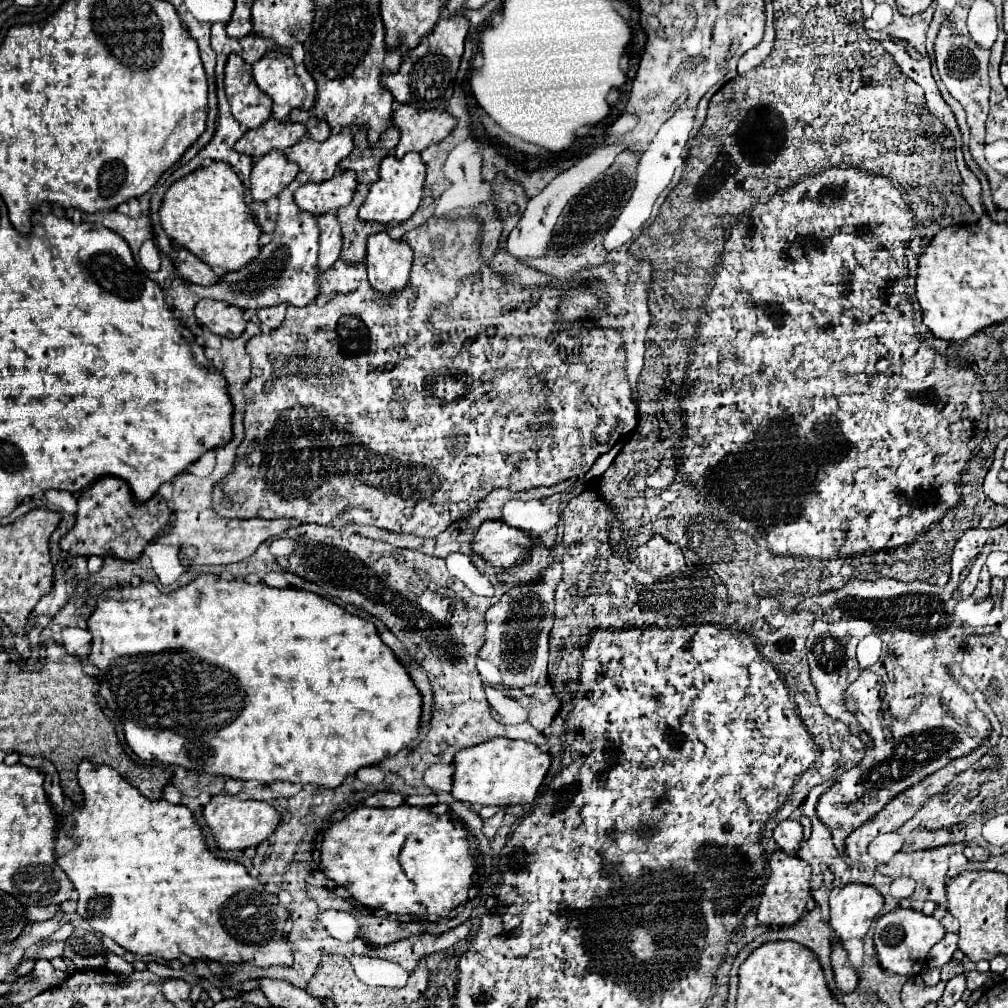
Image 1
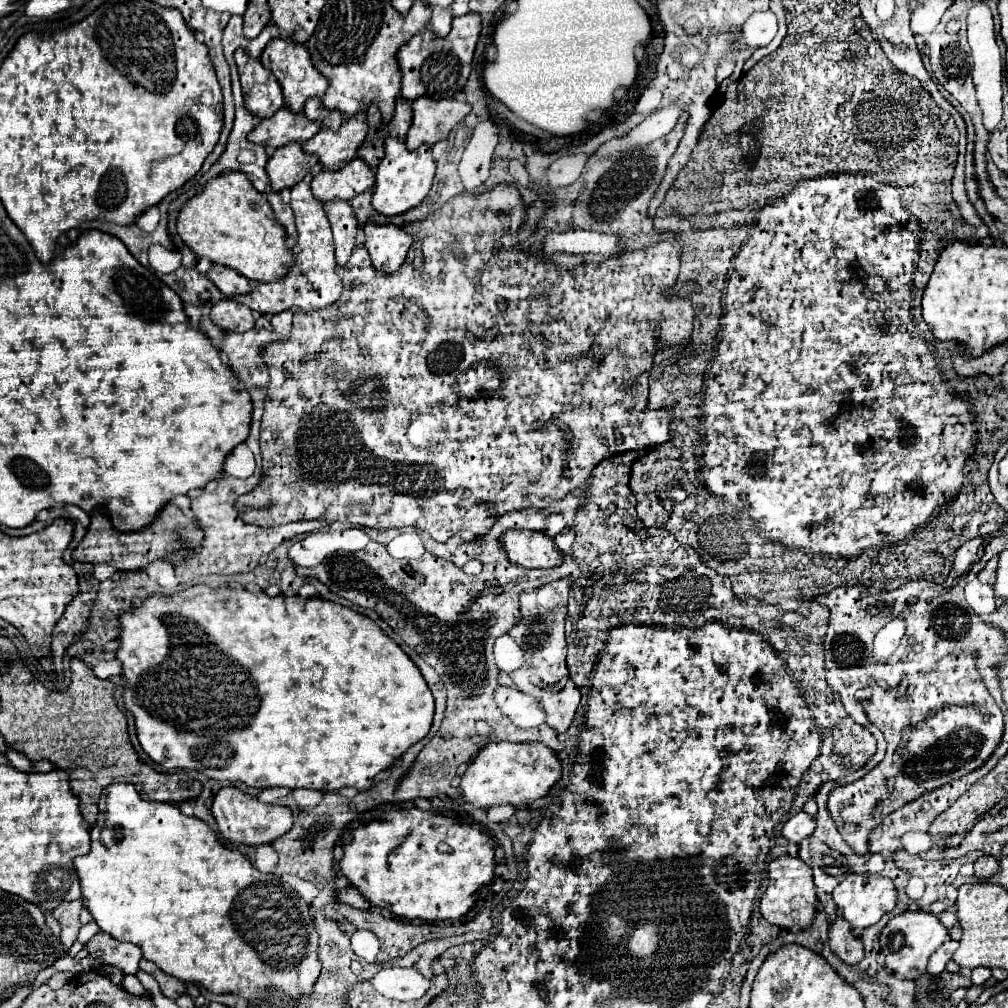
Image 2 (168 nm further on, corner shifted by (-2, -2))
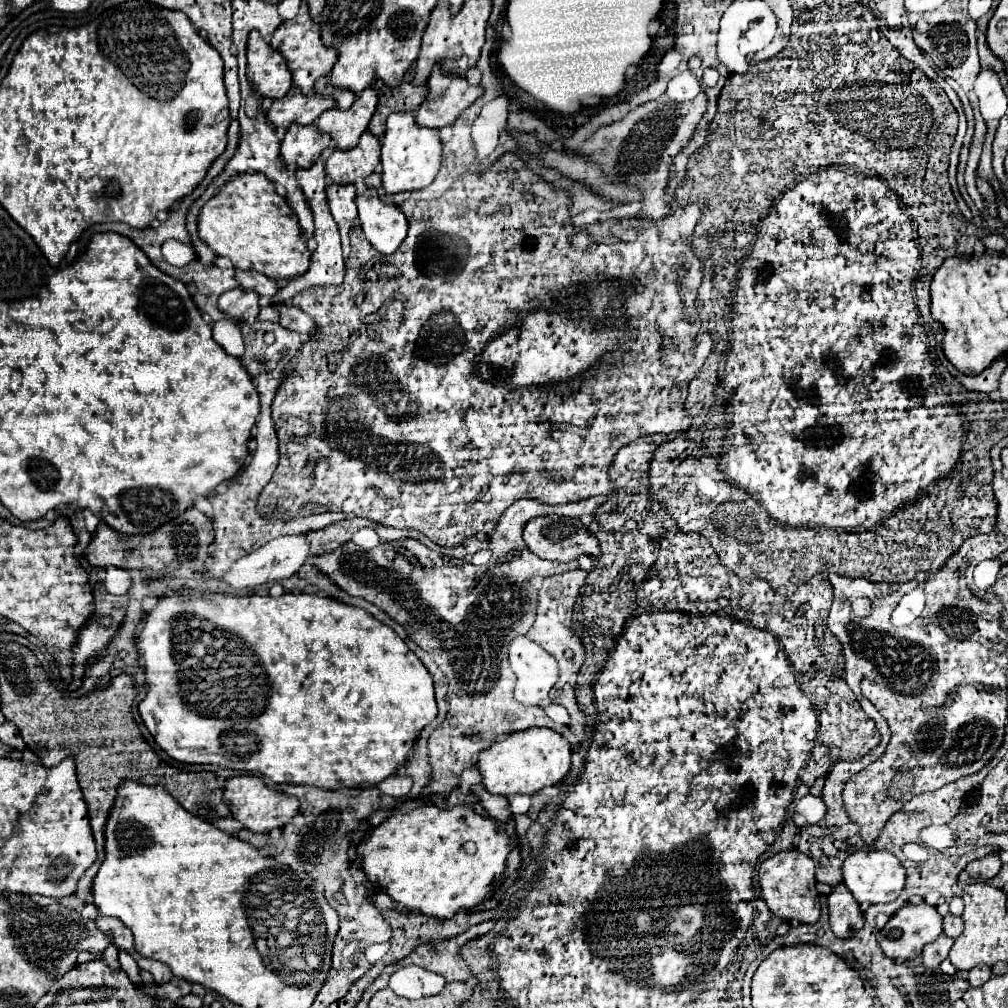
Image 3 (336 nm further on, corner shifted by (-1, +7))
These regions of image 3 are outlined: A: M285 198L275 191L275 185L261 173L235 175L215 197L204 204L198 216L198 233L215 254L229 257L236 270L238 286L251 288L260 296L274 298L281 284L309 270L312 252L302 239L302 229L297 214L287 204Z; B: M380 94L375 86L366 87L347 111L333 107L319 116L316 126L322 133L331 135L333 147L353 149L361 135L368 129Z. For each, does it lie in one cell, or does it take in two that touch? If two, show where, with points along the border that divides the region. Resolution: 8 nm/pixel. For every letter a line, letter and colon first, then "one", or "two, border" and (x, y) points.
A: two, border (236, 270), (251, 269), (260, 271), (281, 283)
B: one

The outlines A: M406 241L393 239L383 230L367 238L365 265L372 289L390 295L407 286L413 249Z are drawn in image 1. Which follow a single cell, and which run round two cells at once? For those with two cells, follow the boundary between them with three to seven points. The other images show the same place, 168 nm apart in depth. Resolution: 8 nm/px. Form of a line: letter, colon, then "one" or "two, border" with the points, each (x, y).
A: one

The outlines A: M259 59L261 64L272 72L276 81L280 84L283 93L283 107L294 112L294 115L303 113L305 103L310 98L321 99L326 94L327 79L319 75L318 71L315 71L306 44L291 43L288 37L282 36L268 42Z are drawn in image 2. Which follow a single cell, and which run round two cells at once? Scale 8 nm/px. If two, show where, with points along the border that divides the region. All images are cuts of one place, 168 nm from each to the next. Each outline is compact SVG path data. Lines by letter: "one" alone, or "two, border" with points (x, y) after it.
A: one

